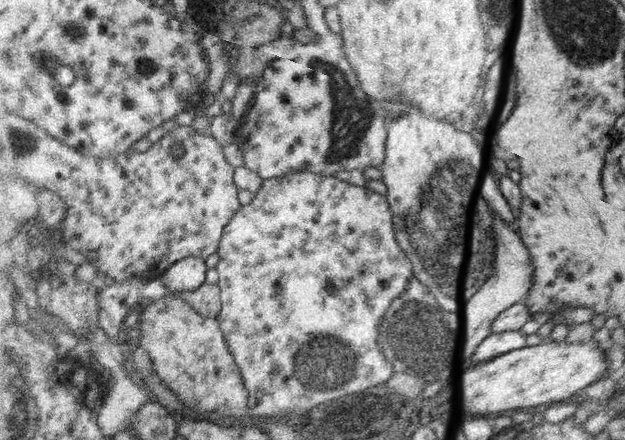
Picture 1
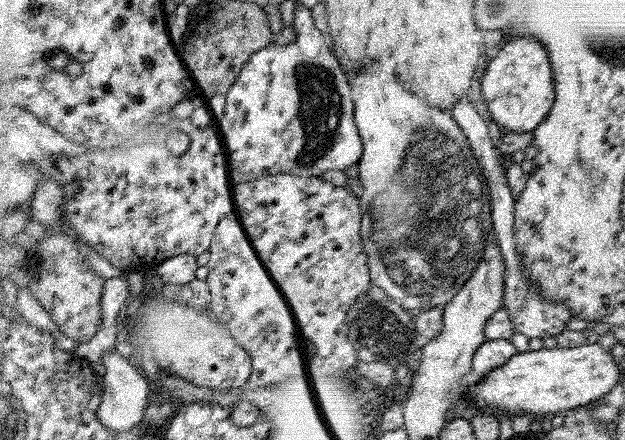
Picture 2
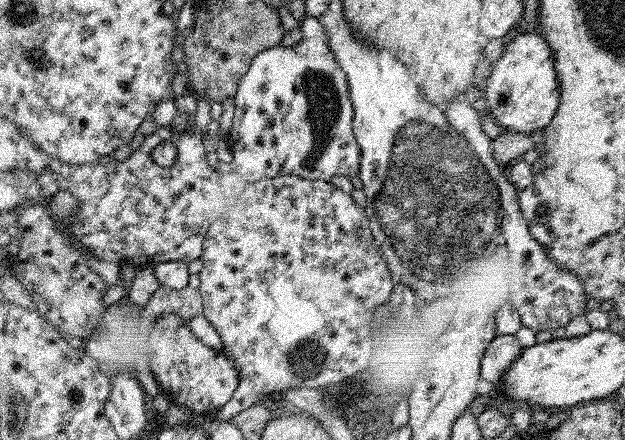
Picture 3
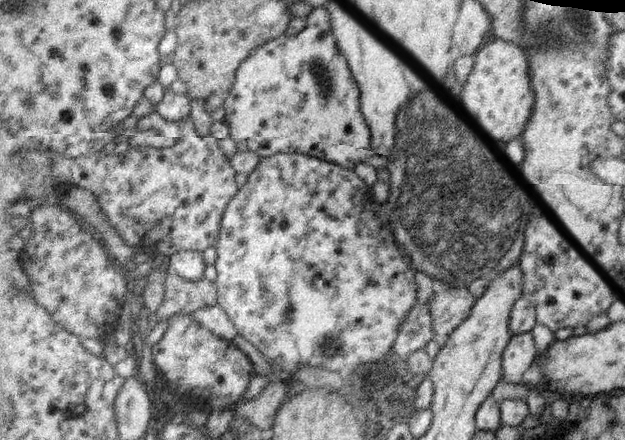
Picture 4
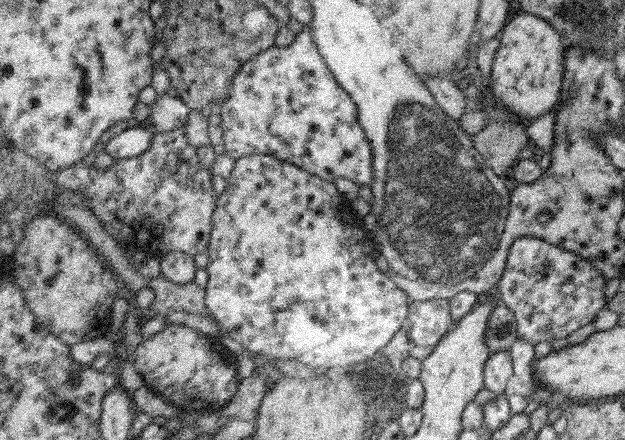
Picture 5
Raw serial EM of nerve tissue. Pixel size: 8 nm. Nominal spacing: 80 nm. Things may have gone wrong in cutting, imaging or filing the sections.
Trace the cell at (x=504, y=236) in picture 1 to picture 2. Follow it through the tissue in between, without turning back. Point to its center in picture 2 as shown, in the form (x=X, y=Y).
(x=438, y=377)

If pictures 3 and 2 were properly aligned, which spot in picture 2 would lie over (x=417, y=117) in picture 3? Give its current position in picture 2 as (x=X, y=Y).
(x=418, y=111)

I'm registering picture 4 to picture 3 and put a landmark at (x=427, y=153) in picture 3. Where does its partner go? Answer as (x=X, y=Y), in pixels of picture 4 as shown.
(x=437, y=139)

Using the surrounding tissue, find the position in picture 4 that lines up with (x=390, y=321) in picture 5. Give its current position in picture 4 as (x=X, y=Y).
(x=403, y=309)

